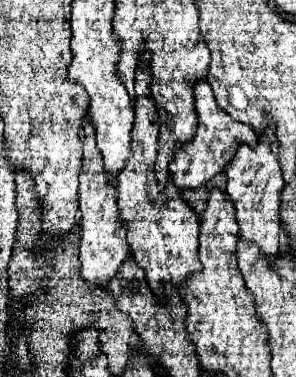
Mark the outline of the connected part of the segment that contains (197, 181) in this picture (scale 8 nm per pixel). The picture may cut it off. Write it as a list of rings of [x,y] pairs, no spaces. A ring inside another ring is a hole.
[[[198,79],[196,85],[194,85],[194,107],[196,107],[196,113],[198,113],[196,135],[186,145],[176,147],[174,157],[170,161],[170,171],[174,175],[174,183],[180,189],[198,189],[198,187],[202,187],[216,173],[220,173],[224,169],[224,165],[228,165],[232,161],[236,149],[242,143],[248,143],[248,145],[258,143],[258,135],[252,131],[252,127],[248,127],[246,123],[234,121],[226,111],[222,111],[216,105],[212,87],[208,85],[206,79]]]

